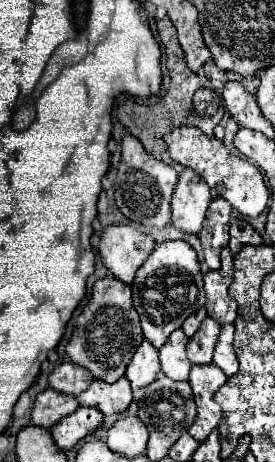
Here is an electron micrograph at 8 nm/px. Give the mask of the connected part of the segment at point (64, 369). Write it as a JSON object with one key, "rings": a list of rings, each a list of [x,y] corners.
{"rings":[[[73,362],[59,364],[49,376],[49,386],[53,390],[73,398],[77,398],[83,390],[87,390],[91,382],[93,376],[87,370],[79,370],[79,366],[73,366]]]}

